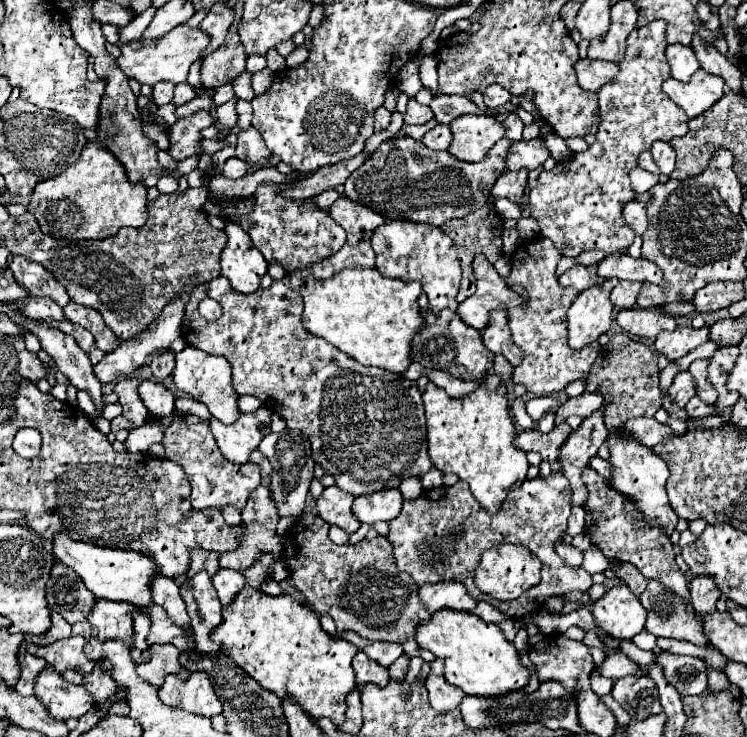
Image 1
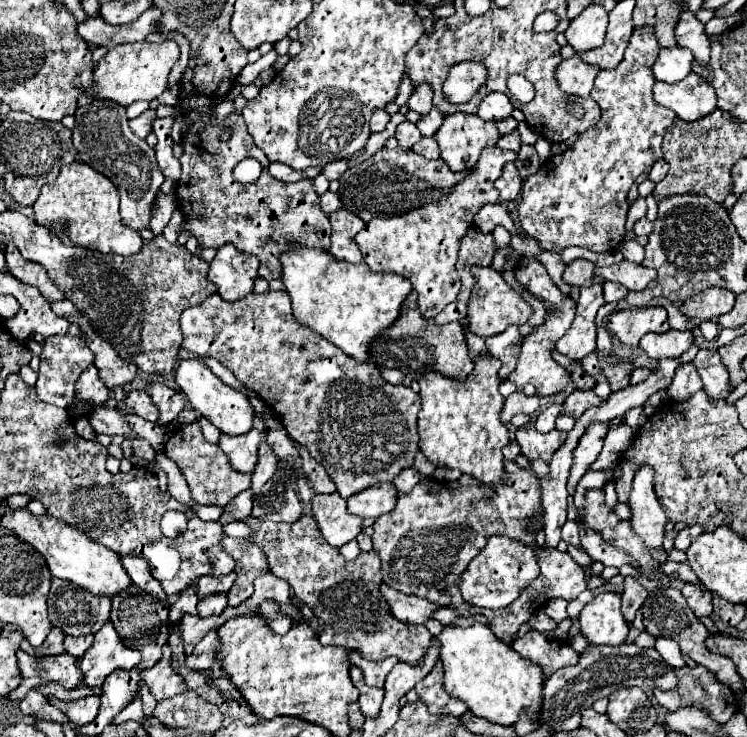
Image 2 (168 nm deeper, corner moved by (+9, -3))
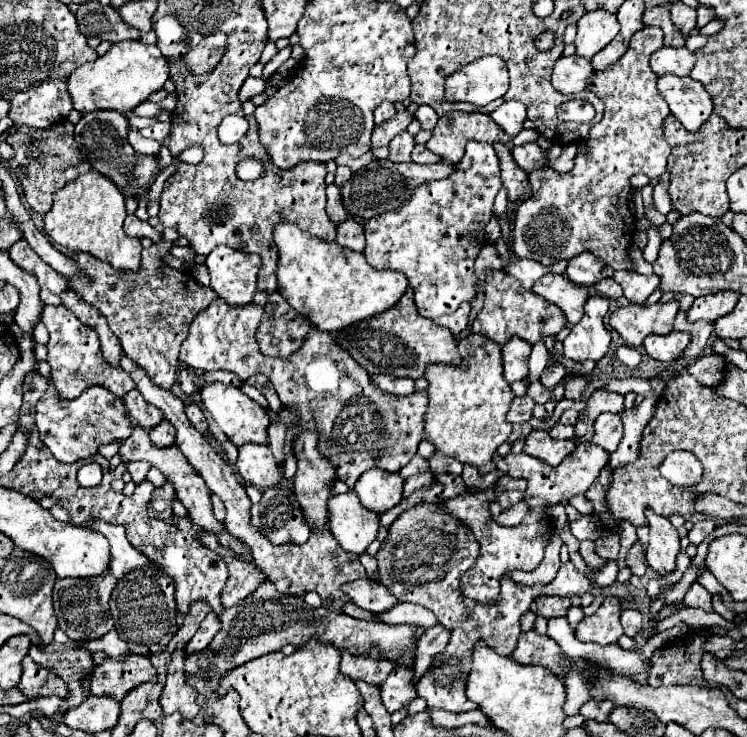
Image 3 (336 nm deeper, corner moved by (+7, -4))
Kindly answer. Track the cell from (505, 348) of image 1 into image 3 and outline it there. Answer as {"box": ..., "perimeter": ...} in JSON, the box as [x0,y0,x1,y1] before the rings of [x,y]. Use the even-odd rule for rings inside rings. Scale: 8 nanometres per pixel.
{"box":[502,337,532,383],"perimeter":[[[512,337],[510,343],[502,345],[502,357],[504,357],[504,379],[508,383],[520,381],[528,377],[528,357],[530,357],[532,345],[526,345],[520,337]]]}

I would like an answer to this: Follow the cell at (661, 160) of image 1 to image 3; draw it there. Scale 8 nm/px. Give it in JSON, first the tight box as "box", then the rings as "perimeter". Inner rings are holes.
{"box":[654,171,672,213],"perimeter":[[[668,171],[660,177],[660,183],[654,187],[654,205],[660,213],[670,213],[672,211],[672,203],[670,203],[670,195],[668,195],[668,185],[670,185],[670,175]]]}

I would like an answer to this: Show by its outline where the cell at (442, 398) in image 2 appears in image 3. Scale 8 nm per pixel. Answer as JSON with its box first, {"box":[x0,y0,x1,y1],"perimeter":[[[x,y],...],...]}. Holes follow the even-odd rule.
{"box":[424,333,516,473],"perimeter":[[[462,333],[456,345],[458,351],[464,353],[460,365],[434,363],[424,373],[430,399],[424,435],[444,455],[490,473],[494,469],[492,455],[496,453],[496,447],[510,439],[512,425],[506,421],[506,413],[516,395],[502,377],[502,353],[498,343],[482,333]]]}

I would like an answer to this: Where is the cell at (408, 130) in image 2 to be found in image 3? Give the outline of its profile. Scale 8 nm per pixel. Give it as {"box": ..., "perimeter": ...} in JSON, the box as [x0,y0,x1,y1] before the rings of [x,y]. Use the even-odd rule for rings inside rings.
{"box":[388,131,414,163],"perimeter":[[[404,131],[404,133],[400,133],[398,137],[394,137],[390,141],[388,159],[392,163],[408,163],[412,149],[414,149],[414,137],[408,131]]]}

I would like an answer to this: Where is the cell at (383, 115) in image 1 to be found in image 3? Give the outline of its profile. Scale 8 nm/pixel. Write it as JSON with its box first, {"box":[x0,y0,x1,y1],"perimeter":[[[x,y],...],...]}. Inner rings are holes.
{"box":[374,101,396,123],"perimeter":[[[384,101],[380,107],[376,107],[376,111],[374,111],[374,119],[376,119],[376,123],[386,123],[388,119],[394,117],[394,113],[396,113],[394,103]]]}

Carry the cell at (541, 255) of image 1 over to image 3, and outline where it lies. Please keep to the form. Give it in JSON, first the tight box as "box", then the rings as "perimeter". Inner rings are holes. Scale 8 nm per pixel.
{"box":[532,273,588,321],"perimeter":[[[546,273],[534,283],[532,291],[536,295],[544,297],[546,301],[558,305],[564,311],[564,315],[568,317],[568,321],[582,319],[584,305],[588,301],[588,287],[576,285],[570,279],[566,279],[564,275]]]}

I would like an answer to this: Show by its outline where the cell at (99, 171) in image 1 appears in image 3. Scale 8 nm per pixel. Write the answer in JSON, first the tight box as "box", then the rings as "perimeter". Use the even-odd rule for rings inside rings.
{"box":[44,169,142,271],"perimeter":[[[92,169],[78,177],[78,181],[72,181],[54,193],[54,205],[50,213],[44,215],[44,231],[54,243],[66,247],[70,253],[90,253],[96,259],[108,261],[116,269],[138,271],[142,245],[122,231],[124,217],[126,209],[122,193],[108,177]]]}

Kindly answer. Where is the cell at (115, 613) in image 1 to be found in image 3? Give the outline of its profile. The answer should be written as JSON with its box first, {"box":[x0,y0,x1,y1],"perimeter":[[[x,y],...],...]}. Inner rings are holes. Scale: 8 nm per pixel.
{"box":[92,655,156,701],"perimeter":[[[126,655],[118,659],[106,659],[94,669],[92,695],[112,697],[122,701],[134,687],[156,681],[156,669],[146,655]]]}

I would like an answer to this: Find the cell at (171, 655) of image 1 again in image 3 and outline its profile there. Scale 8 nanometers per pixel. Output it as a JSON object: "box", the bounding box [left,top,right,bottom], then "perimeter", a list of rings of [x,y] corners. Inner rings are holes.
{"box":[160,651,200,719],"perimeter":[[[174,651],[172,661],[168,665],[166,673],[166,685],[160,697],[160,705],[164,709],[164,715],[172,715],[176,711],[182,713],[184,719],[194,719],[196,713],[200,711],[196,703],[196,689],[186,683],[186,673],[184,673],[184,661],[186,655],[184,651]]]}

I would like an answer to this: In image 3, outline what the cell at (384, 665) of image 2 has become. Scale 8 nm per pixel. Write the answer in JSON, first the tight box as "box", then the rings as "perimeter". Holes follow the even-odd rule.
{"box":[380,669,418,713],"perimeter":[[[394,669],[386,679],[386,685],[380,687],[384,707],[394,713],[402,707],[408,707],[418,695],[414,689],[414,673],[406,669]]]}

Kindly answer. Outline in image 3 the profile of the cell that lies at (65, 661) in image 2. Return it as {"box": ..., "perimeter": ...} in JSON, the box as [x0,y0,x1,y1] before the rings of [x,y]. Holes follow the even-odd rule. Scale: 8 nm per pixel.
{"box":[18,655,66,699],"perimeter":[[[28,655],[22,661],[24,671],[22,679],[18,683],[18,689],[26,695],[26,699],[38,699],[38,697],[66,697],[66,683],[60,677],[54,677],[48,669],[42,669],[36,665]]]}

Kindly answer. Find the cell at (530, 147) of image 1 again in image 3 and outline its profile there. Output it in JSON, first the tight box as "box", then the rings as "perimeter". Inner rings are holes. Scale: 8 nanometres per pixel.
{"box":[364,141,500,319],"perimeter":[[[470,141],[450,177],[424,183],[398,209],[384,211],[364,225],[366,261],[376,269],[404,273],[414,289],[414,303],[422,317],[436,319],[456,311],[478,293],[474,261],[482,245],[486,245],[484,227],[492,217],[494,197],[500,187],[500,163],[494,147]]]}

